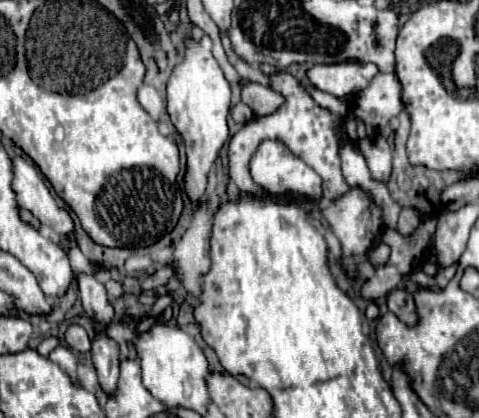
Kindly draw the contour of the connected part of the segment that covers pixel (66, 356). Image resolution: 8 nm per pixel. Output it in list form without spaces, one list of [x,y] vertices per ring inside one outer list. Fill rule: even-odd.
[[[60,345],[60,347],[52,349],[48,357],[50,357],[54,363],[60,365],[60,369],[70,377],[70,381],[72,381],[74,385],[80,385],[80,379],[78,379],[78,365],[80,365],[80,361],[78,361],[78,357],[74,355],[74,351],[70,351],[70,349],[66,349],[66,347]]]

